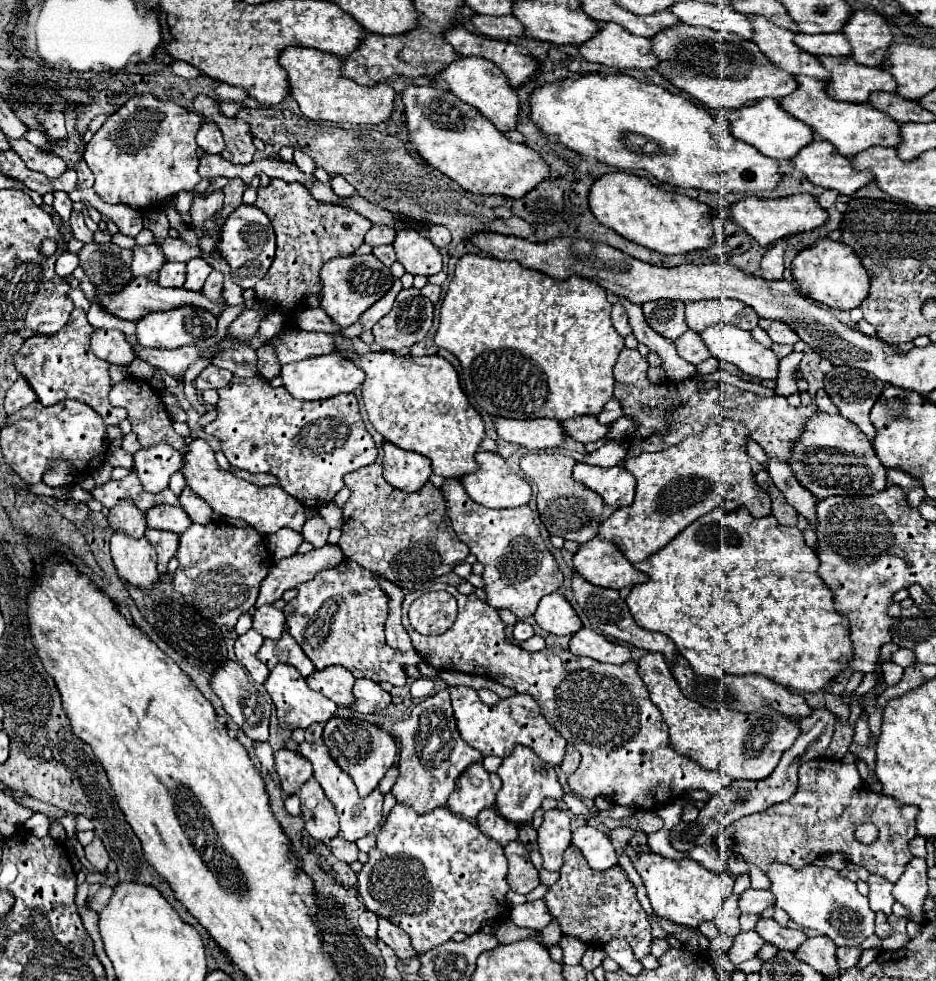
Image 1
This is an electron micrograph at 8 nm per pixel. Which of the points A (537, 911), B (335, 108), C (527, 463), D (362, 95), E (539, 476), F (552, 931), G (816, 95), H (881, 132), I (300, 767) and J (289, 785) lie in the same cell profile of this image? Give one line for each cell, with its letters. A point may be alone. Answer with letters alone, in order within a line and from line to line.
A
B D
C E
F
G H
I J

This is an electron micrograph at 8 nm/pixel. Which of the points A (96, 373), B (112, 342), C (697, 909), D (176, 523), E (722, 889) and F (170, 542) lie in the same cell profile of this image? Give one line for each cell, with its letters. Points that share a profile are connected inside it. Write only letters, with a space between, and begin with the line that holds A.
A
B
C E
D
F

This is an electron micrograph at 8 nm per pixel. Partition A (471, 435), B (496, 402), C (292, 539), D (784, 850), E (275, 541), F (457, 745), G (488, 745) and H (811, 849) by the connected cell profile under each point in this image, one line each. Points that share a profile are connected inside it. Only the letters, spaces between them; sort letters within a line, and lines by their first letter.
A
B
C E
D H
F
G

